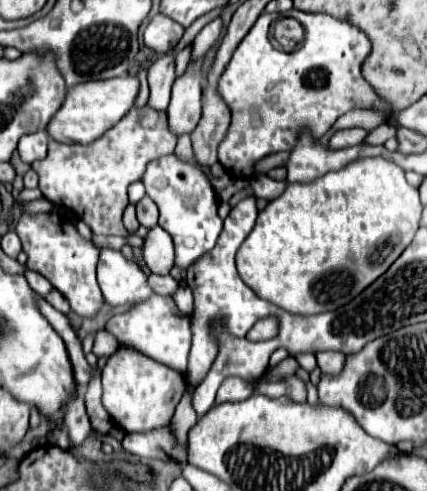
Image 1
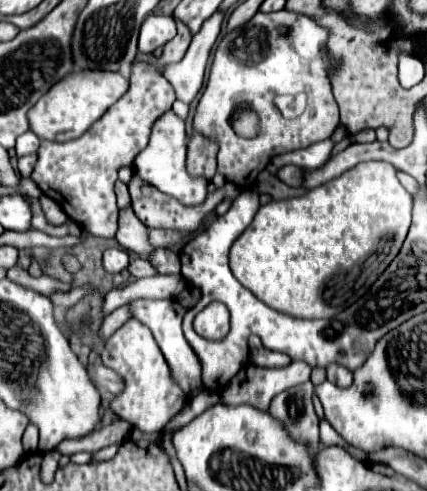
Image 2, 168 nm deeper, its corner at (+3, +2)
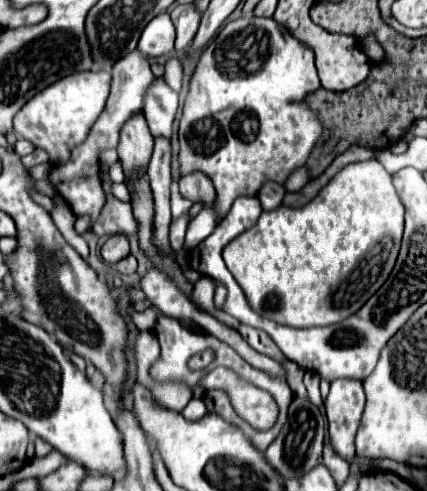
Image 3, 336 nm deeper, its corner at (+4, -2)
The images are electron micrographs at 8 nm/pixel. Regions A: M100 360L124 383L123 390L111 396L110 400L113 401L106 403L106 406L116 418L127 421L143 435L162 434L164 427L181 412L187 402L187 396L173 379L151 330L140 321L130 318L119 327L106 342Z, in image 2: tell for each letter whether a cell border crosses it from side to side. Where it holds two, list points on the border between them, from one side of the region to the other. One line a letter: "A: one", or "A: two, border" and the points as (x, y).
A: one

